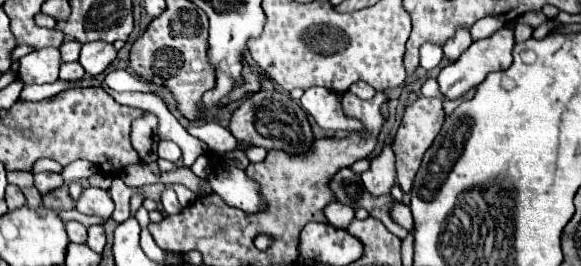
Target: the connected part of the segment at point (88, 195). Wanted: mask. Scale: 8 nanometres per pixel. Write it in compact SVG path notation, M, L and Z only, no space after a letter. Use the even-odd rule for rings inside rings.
M86 188L76 204L76 210L82 214L96 214L102 218L110 218L114 210L114 202L106 190Z

